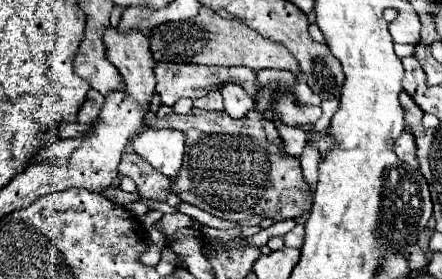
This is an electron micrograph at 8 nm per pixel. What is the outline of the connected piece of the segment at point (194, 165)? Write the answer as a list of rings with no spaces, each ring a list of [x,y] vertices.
[[[192,108],[186,116],[170,112],[164,118],[156,118],[156,114],[148,110],[144,124],[148,128],[172,128],[186,134],[186,158],[180,172],[170,178],[172,192],[182,202],[228,222],[244,222],[254,214],[280,222],[302,218],[310,210],[312,198],[300,162],[282,150],[276,126],[256,114],[256,110],[248,112],[242,120],[228,118],[224,112],[198,108]]]

